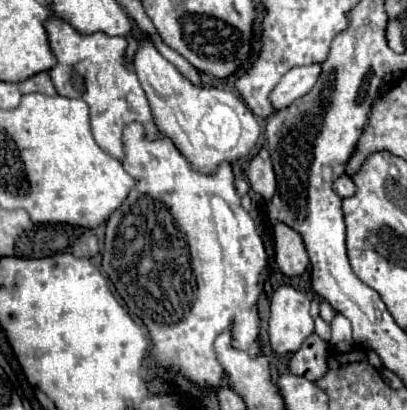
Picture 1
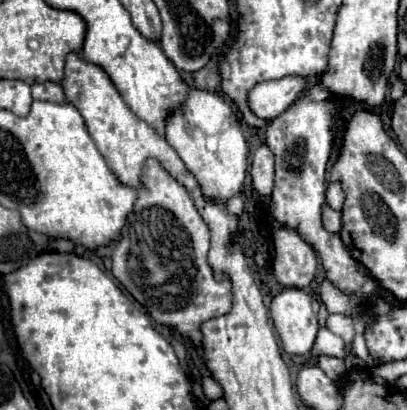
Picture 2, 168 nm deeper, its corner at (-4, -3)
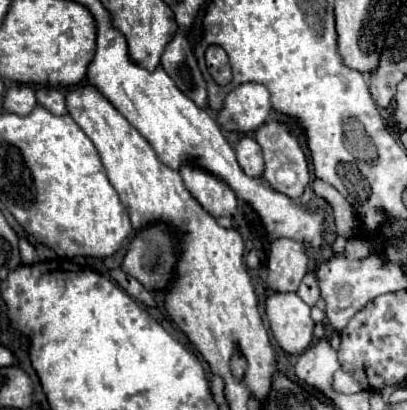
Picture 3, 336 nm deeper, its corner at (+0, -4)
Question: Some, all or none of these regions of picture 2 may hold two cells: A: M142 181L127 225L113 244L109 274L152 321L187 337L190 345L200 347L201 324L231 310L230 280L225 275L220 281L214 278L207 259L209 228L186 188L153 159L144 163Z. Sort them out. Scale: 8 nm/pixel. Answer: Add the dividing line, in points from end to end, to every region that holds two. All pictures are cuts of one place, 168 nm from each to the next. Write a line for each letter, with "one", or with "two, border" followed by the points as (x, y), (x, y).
A: one

